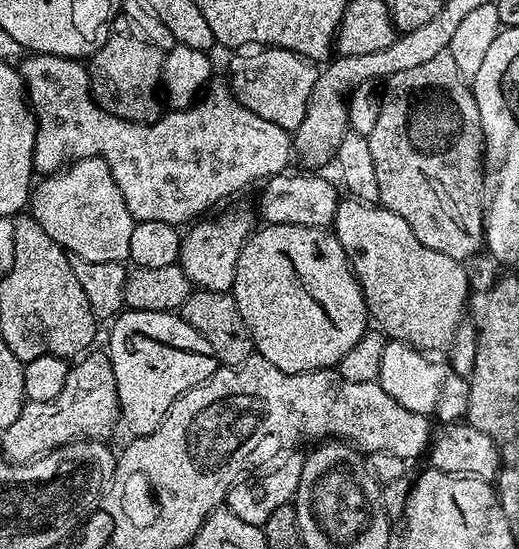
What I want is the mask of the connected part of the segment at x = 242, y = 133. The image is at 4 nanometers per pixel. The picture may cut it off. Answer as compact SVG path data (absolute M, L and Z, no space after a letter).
M35 53L27 56L28 63L19 64L20 76L26 81L26 94L28 102L36 116L36 152L32 158L32 166L37 172L51 173L59 171L73 159L101 159L110 165L110 173L114 173L114 181L118 181L118 189L122 189L122 197L126 201L126 209L130 209L133 220L142 221L166 221L177 225L188 225L197 217L205 214L204 207L212 207L219 199L224 199L227 195L232 195L235 191L240 191L243 187L248 187L251 183L259 184L260 175L271 177L273 175L285 174L288 162L294 159L294 139L291 134L283 131L274 125L274 121L262 121L258 113L250 113L246 105L237 103L236 96L231 94L227 86L211 88L212 95L205 94L200 102L195 104L194 109L168 109L163 112L162 117L155 120L154 125L134 125L130 119L116 119L114 113L101 111L100 106L92 98L92 86L86 78L86 67L83 62L69 61L66 57L57 55L37 55Z

